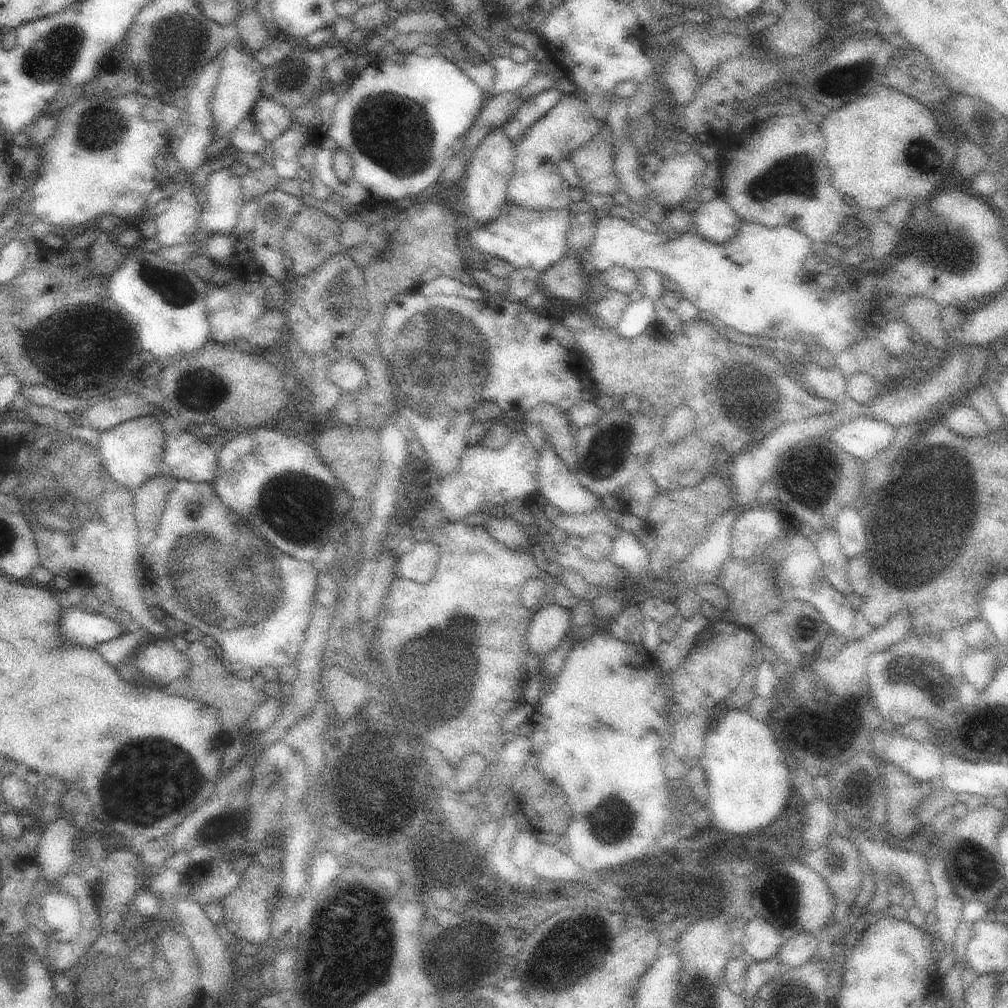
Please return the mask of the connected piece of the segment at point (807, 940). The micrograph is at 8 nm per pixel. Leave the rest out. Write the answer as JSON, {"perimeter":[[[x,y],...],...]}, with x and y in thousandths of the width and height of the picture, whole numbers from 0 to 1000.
{"perimeter":[[[793,925],[791,929],[779,933],[773,940],[773,952],[777,960],[795,960],[799,954],[805,952],[807,946],[811,946],[811,931],[801,925]]]}

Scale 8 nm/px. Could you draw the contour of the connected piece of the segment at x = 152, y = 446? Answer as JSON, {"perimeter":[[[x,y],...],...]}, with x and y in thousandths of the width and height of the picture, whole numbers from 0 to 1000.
{"perimeter":[[[142,413],[132,415],[128,419],[122,419],[114,423],[112,427],[100,429],[98,433],[98,446],[102,454],[102,462],[112,478],[126,486],[136,486],[146,476],[154,474],[162,466],[162,450],[164,450],[164,425],[162,419],[158,419],[154,413]]]}

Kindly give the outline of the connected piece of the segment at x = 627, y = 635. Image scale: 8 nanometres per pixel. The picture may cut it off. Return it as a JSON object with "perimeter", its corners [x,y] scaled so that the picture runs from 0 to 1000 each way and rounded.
{"perimeter":[[[620,601],[618,607],[606,615],[602,619],[602,627],[612,633],[618,635],[622,639],[634,639],[638,635],[640,629],[640,619],[638,619],[638,609],[634,601]]]}

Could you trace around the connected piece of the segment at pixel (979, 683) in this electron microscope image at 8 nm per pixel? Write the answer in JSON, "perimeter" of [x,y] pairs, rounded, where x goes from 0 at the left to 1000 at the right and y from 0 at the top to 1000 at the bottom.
{"perimeter":[[[961,645],[959,653],[953,655],[953,667],[969,687],[975,687],[985,675],[991,659],[989,655],[989,649],[983,649],[981,645]]]}

